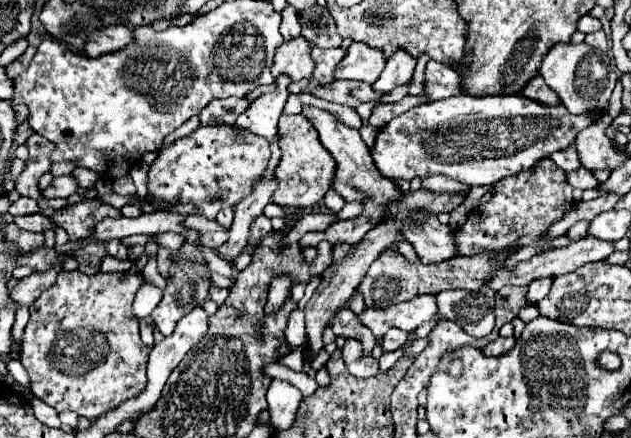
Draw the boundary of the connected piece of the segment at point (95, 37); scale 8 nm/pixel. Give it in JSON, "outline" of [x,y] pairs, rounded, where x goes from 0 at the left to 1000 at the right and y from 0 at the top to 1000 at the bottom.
{"outline":[[[176,59],[176,64],[141,78],[135,119],[141,132],[154,132],[160,123],[185,119],[198,110],[204,96],[211,96],[211,73],[201,59]]]}

